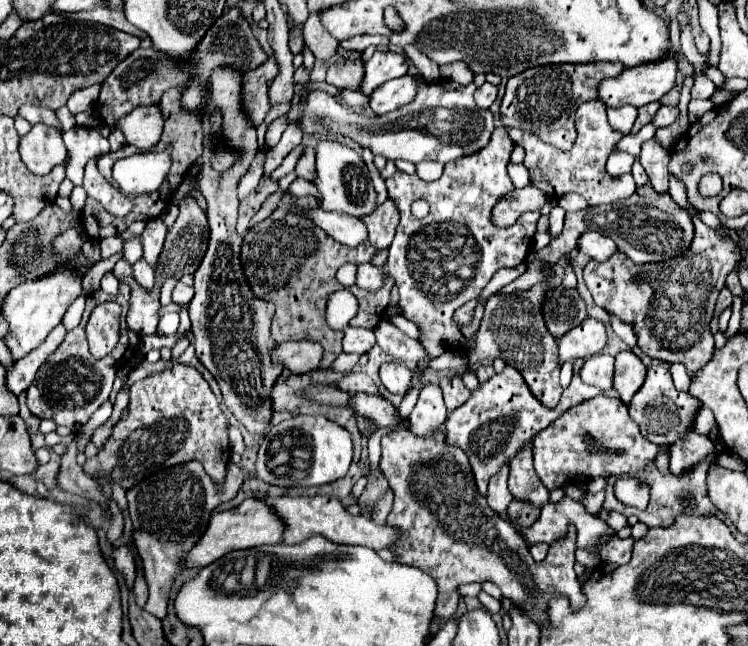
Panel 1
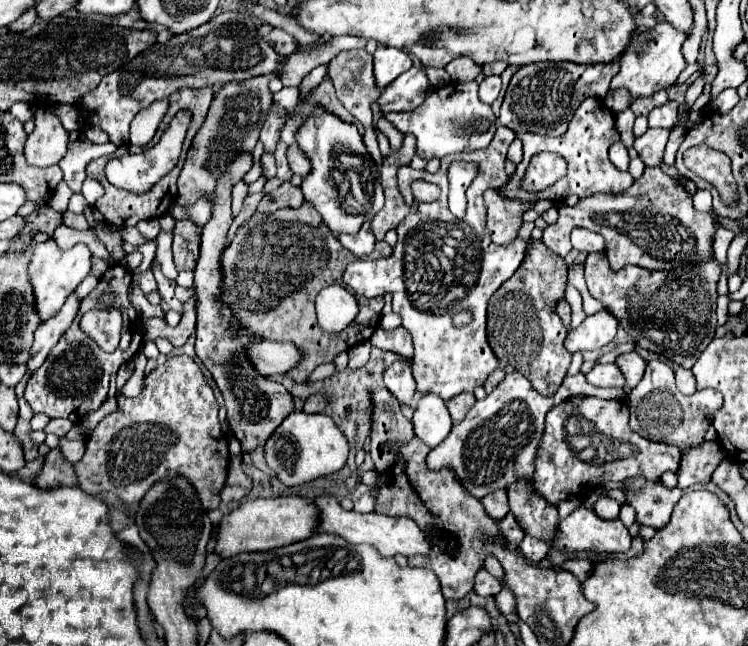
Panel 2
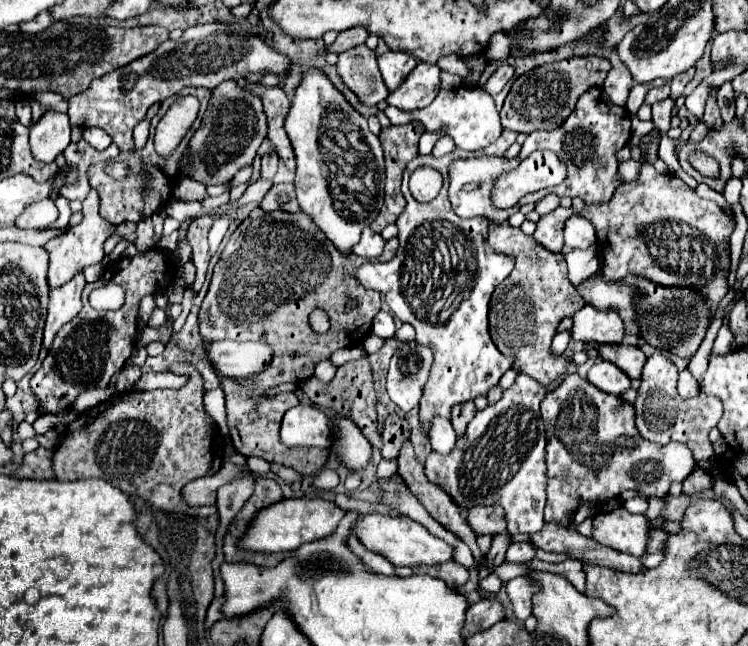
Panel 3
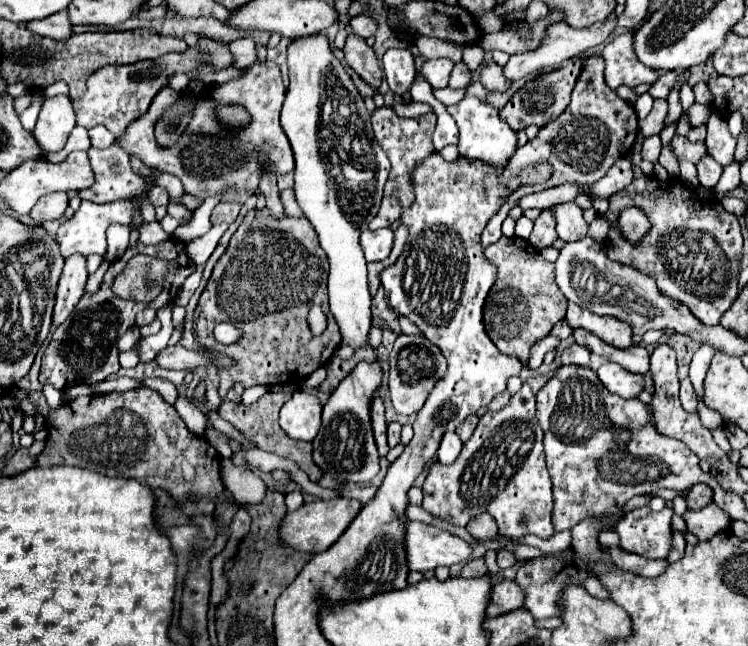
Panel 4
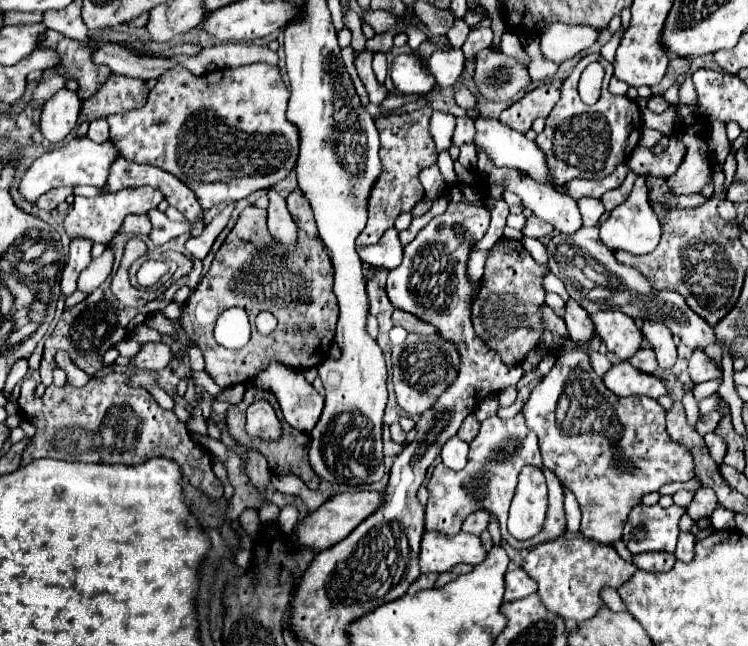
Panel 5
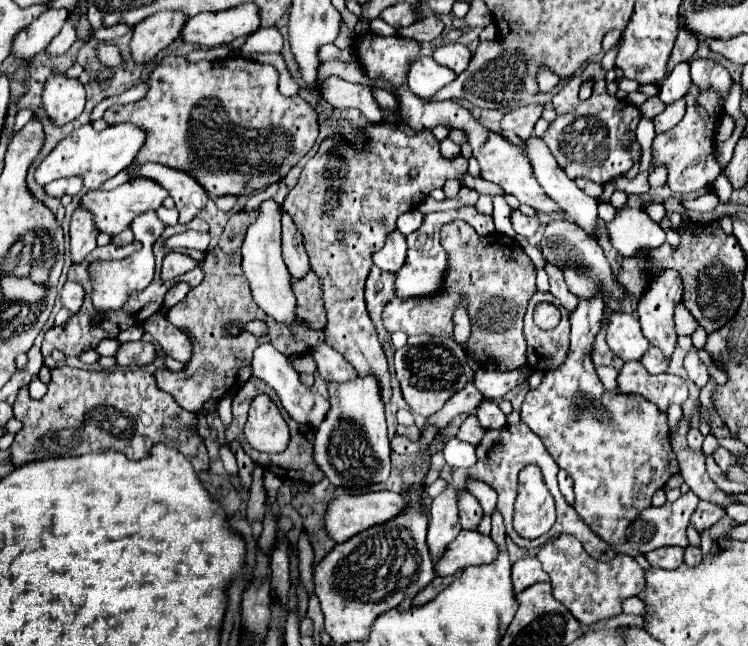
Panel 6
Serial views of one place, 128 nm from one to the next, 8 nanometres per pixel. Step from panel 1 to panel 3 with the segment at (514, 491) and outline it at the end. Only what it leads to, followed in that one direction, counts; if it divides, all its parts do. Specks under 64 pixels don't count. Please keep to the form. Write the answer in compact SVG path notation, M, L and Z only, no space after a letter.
M546 524L544 532L532 534L530 538L532 544L546 552L566 552L576 560L592 560L596 564L604 564L622 572L644 570L640 558L616 552L612 548L604 548L602 544L596 544L596 540L586 538L578 532L570 532L568 528L556 528L556 524Z

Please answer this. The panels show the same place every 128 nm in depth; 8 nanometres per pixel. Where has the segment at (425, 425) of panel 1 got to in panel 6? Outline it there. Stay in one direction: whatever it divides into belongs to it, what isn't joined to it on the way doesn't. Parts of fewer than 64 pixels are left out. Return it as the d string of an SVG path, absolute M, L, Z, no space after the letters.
M452 438L444 446L444 458L446 458L446 464L452 468L472 468L478 462L476 446L462 442L458 438Z

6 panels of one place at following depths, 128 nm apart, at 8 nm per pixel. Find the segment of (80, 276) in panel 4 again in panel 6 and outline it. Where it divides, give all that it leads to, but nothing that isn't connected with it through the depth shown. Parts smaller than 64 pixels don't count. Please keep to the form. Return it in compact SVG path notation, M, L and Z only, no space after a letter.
M78 206L70 218L70 254L72 262L82 262L86 254L96 248L98 228L94 224L94 216L88 208Z

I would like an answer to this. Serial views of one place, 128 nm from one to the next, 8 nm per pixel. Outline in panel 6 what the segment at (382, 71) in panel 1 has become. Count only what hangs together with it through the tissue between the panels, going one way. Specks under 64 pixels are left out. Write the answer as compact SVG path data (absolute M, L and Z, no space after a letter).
M432 56L418 58L408 72L408 86L422 98L432 98L438 90L448 86L456 78L456 72L438 64Z

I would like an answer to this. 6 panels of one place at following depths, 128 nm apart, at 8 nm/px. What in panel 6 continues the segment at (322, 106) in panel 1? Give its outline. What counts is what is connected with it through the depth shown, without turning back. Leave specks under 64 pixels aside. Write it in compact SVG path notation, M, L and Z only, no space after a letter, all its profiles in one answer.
M530 136L528 140L524 140L524 144L526 144L524 154L528 156L528 160L530 160L530 164L532 164L532 170L534 170L534 176L536 176L536 180L538 180L538 184L544 188L544 192L566 212L566 216L568 216L570 220L574 220L588 236L592 236L592 238L598 240L598 238L600 238L600 234L598 234L598 214L596 214L598 202L596 202L594 198L586 196L584 192L580 192L580 188L574 184L574 180L570 180L570 178L564 174L564 170L556 164L554 156L548 152L548 146L546 146L540 138Z

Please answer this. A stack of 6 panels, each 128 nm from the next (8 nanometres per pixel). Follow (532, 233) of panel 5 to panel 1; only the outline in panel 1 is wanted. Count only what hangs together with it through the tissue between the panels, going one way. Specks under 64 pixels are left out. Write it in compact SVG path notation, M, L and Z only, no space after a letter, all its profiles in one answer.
M648 182L646 186L636 188L636 192L626 200L618 200L614 204L588 206L588 208L578 210L578 212L566 212L562 234L552 238L546 248L532 254L528 258L528 262L530 262L528 272L524 272L518 280L504 286L500 292L528 290L532 284L538 284L540 280L544 280L540 266L542 264L556 264L560 258L564 258L568 252L572 252L580 232L586 232L586 230L604 232L604 236L608 236L616 242L618 252L626 254L634 264L664 262L670 258L678 258L686 252L686 248L690 248L692 238L694 238L694 224L692 224L692 216L688 214L688 210L678 206L668 192L658 194L652 188L652 184Z

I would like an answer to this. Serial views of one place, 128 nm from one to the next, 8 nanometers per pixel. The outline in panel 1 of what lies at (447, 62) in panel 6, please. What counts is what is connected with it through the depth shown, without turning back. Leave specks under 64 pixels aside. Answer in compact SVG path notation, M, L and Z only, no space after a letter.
M410 74L390 80L388 84L382 84L380 88L376 88L376 92L370 94L370 108L380 116L400 106L406 106L416 98L416 88L418 80Z

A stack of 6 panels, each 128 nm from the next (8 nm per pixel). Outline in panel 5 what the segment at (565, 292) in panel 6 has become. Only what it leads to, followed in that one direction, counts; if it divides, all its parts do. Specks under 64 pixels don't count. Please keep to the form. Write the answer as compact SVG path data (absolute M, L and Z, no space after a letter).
M570 298L566 302L566 314L564 314L564 322L570 330L570 336L574 342L580 342L580 340L588 340L588 336L592 336L594 328L592 328L592 320L588 316L588 312L574 300Z

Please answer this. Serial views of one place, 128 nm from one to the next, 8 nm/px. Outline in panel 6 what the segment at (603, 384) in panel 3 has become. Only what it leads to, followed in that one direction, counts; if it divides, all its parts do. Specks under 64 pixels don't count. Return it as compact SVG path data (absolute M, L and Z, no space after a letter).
M624 362L622 370L618 374L618 386L620 386L620 392L624 392L624 394L640 394L640 396L648 398L650 402L654 402L658 406L660 412L666 412L670 404L682 406L688 400L688 384L684 378L672 376L672 374L652 376L646 372L642 362Z

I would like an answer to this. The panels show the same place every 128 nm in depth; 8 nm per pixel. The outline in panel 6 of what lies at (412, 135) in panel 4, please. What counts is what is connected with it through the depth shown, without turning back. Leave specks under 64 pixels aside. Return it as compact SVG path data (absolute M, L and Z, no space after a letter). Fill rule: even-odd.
M380 122L368 124L366 136L368 144L360 152L362 164L354 164L354 148L344 138L336 134L324 138L318 152L306 162L298 184L290 190L282 208L302 232L310 266L320 280L328 318L324 328L326 344L342 352L360 376L374 376L380 384L382 402L388 404L392 396L388 360L364 304L364 282L372 268L372 254L396 230L400 214L414 210L432 190L444 188L446 180L460 178L468 168L468 160L462 155L455 160L442 158L432 130L408 138L394 124ZM410 170L418 170L418 174L410 176ZM342 232L344 240L338 240Z

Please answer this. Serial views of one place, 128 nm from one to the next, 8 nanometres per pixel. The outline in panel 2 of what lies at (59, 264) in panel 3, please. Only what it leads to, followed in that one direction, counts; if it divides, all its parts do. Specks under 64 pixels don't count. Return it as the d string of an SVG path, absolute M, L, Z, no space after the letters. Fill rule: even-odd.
M88 178L88 180L84 182L84 186L82 186L82 194L84 194L84 198L86 198L88 206L94 206L94 204L96 204L96 200L104 194L104 188L100 186L100 182L96 182L96 180ZM44 242L36 246L32 258L32 286L36 292L36 308L42 320L58 312L68 294L76 290L76 286L84 280L90 268L92 268L92 252L86 244L78 243L70 250L58 248L56 242Z

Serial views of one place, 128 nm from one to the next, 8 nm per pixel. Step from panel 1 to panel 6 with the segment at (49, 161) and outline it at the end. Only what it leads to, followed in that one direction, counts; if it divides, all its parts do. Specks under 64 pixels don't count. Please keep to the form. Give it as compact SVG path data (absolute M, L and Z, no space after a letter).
M52 72L44 82L42 106L54 124L62 126L78 118L84 110L84 102L86 90L78 78Z

